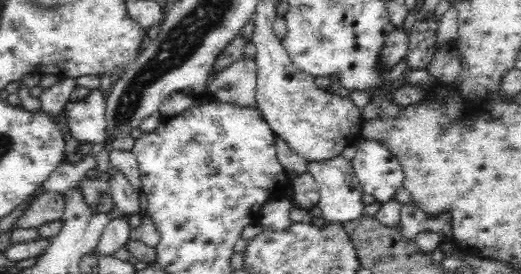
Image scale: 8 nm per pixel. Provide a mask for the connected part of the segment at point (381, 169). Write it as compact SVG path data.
M359 139L356 147L356 156L350 162L363 194L374 197L375 202L380 202L380 204L386 204L389 200L396 199L397 192L403 188L405 178L400 161L379 140Z

